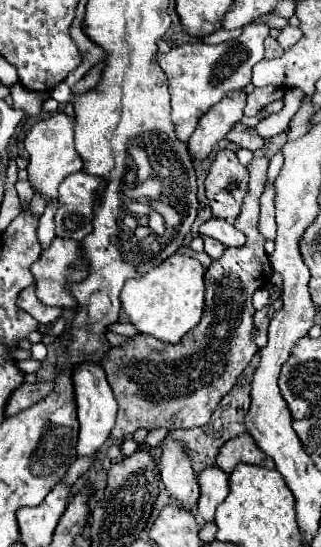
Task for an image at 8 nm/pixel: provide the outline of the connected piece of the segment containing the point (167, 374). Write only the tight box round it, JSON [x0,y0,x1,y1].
[103,158,273,442]

